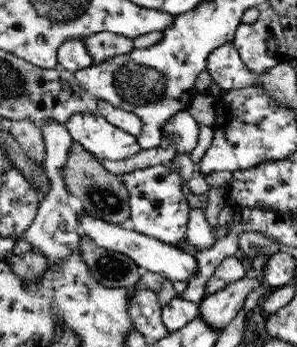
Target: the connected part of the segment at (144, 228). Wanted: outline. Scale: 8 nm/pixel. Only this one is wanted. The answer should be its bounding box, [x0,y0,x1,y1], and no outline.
[122,163,192,246]

